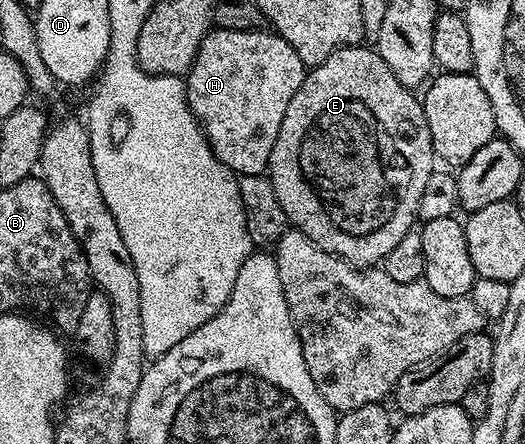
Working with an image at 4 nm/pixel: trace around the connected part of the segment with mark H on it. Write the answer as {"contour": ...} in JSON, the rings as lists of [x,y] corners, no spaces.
{"contour":[[[213,27],[209,31],[207,38],[200,43],[198,54],[192,63],[192,69],[186,73],[186,87],[188,89],[188,105],[190,110],[196,115],[200,122],[200,128],[204,131],[208,145],[212,147],[212,153],[225,164],[232,172],[240,176],[259,176],[267,173],[270,154],[274,150],[274,142],[278,138],[278,130],[282,130],[282,118],[286,118],[286,106],[290,106],[290,98],[298,94],[298,86],[302,86],[306,75],[306,65],[298,54],[294,54],[294,46],[286,42],[281,36],[276,35],[272,30],[230,30],[229,28]]]}

